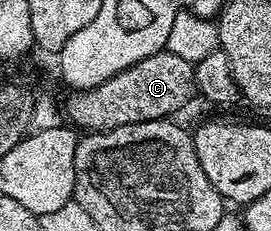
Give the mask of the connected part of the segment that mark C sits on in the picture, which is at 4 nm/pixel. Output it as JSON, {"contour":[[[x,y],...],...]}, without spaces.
{"contour":[[[165,51],[153,53],[120,71],[104,83],[100,83],[91,89],[79,89],[71,92],[70,98],[64,101],[64,117],[73,128],[90,133],[103,133],[106,129],[115,129],[121,125],[131,125],[141,121],[160,121],[173,118],[190,100],[195,100],[194,87],[195,62],[188,59],[180,59],[180,55],[172,55]]]}

